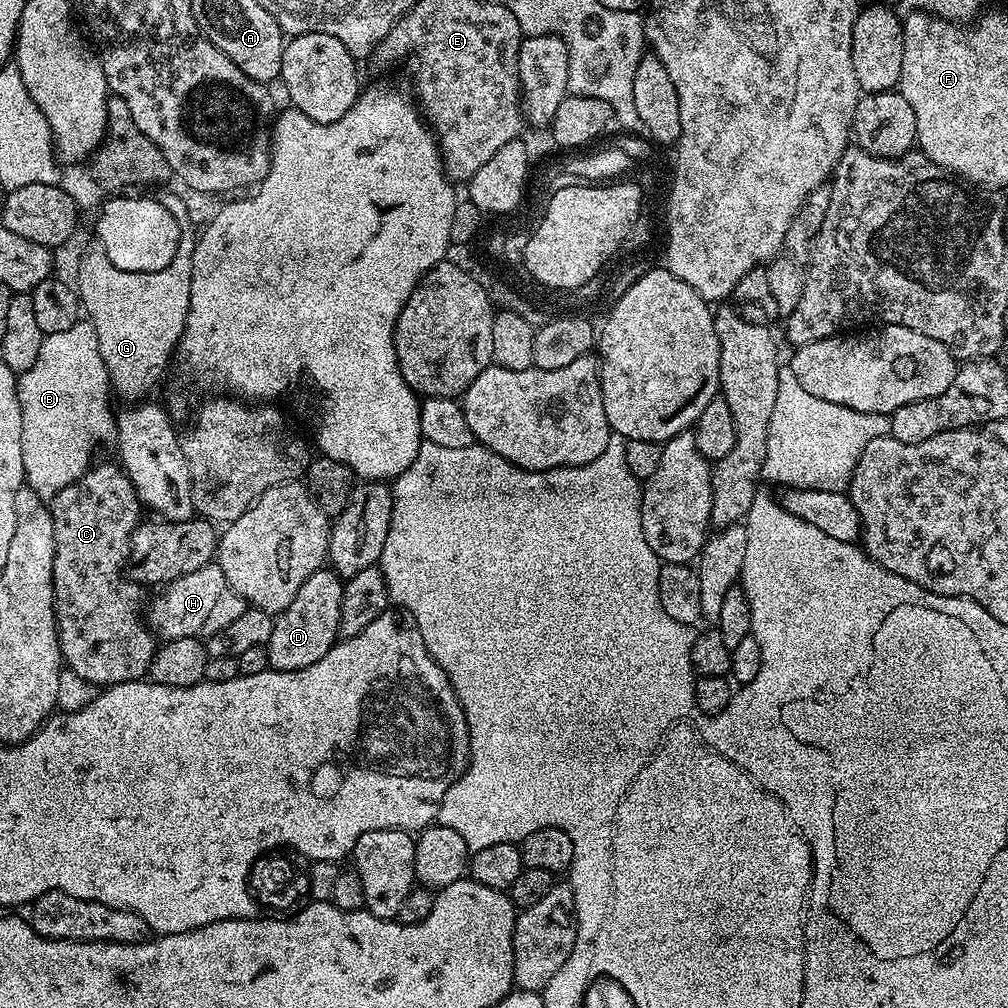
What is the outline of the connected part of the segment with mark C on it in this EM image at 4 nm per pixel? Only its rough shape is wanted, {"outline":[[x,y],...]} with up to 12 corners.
{"outline":[[119,463],[53,497],[63,663],[145,679],[158,644],[124,573],[142,520]]}

